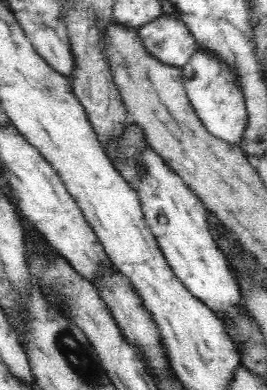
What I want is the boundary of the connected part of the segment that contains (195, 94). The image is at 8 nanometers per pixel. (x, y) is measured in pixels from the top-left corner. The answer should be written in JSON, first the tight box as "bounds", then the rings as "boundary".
{"bounds":[181,46,247,145],"boundary":[[[197,46],[196,52],[190,56],[190,60],[184,64],[181,72],[187,97],[208,132],[230,145],[239,145],[247,125],[247,110],[245,98],[238,87],[238,81],[231,66],[219,56],[210,54]]]}

